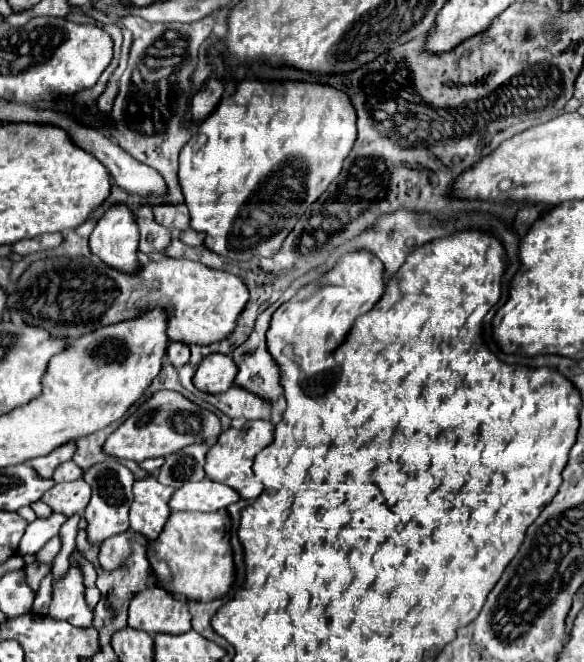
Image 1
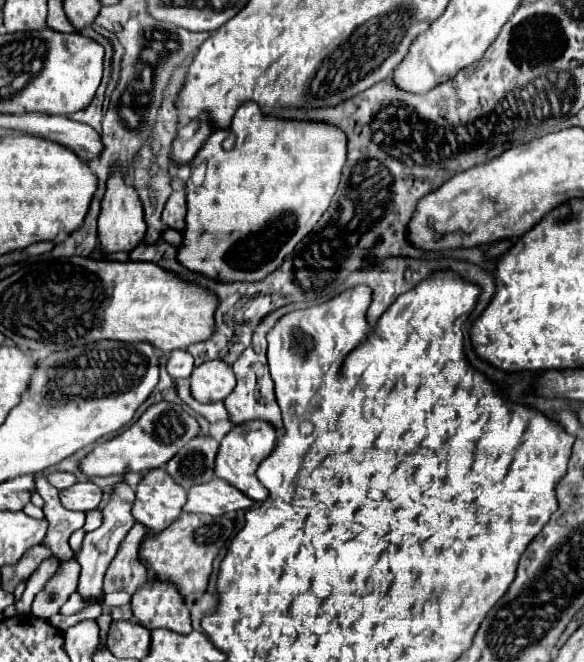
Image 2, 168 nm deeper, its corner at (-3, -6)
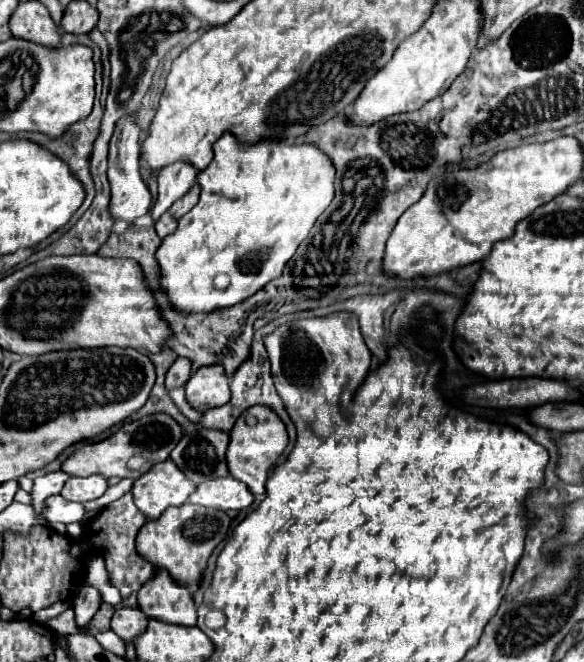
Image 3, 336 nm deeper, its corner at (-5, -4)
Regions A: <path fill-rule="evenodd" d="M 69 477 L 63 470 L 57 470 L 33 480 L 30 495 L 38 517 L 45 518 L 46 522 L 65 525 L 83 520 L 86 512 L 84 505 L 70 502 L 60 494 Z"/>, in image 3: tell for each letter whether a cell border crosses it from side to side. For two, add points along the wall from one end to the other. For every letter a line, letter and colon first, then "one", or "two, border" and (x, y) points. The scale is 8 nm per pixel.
A: two, border (60, 494), (52, 495), (44, 502), (42, 511), (44, 517)

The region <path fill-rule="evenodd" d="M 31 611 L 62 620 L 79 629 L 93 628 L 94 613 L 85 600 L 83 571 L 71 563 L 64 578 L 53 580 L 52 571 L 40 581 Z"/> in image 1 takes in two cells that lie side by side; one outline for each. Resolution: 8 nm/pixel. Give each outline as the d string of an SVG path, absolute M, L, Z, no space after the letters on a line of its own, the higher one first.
M71 563L64 578L53 582L53 594L51 596L49 613L51 619L62 620L79 629L93 628L94 613L88 608L84 595L83 571L79 564Z
M52 571L40 581L40 587L35 592L31 611L38 615L48 615L51 596L53 594L53 573Z

